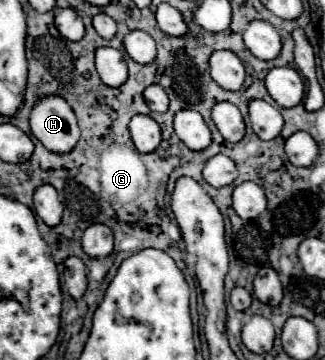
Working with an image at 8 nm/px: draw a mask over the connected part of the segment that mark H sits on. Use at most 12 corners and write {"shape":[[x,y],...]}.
{"shape":[[41,96],[29,114],[33,136],[69,152],[79,126],[61,96]]}

